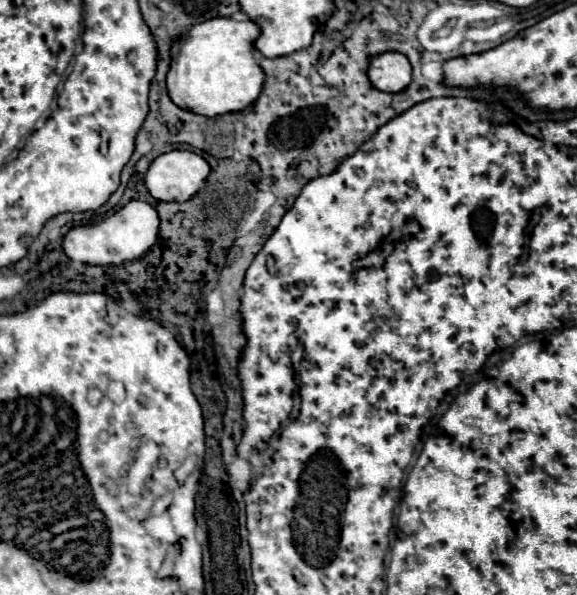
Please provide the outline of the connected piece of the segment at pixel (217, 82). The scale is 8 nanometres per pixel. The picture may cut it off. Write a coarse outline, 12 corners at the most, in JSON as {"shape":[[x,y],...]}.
{"shape":[[213,18],[171,48],[171,100],[251,110],[265,86],[261,28]]}

